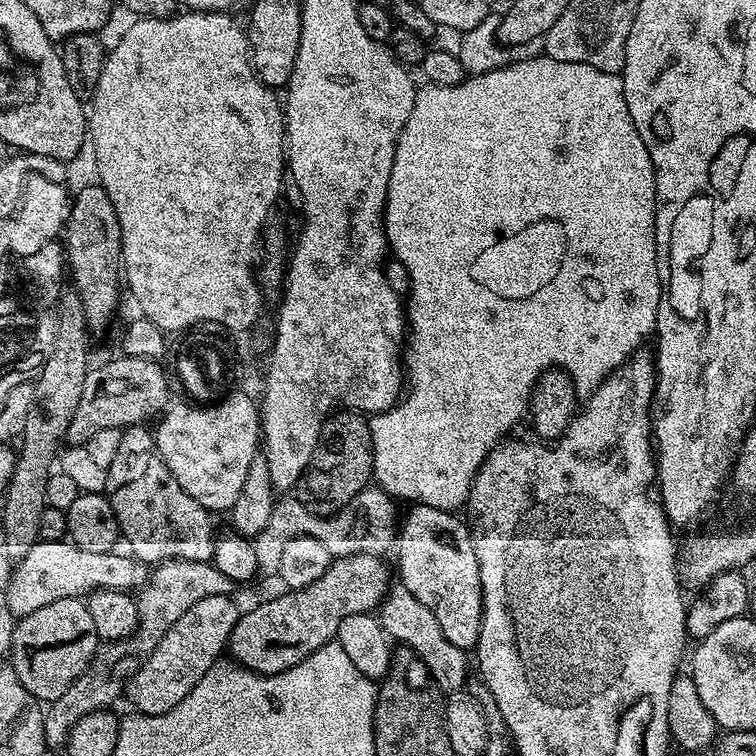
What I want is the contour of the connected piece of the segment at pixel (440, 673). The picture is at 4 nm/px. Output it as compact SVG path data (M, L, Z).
M403 586L389 587L387 596L380 602L378 619L385 632L397 645L414 650L414 654L422 658L426 670L430 670L432 680L441 693L459 692L467 685L464 684L468 680L465 649L449 642L446 634L442 634L442 626L438 626L438 618L434 618L434 614L430 614L430 610L426 610L426 606L422 606L422 602L418 602L418 598L410 594L410 590Z

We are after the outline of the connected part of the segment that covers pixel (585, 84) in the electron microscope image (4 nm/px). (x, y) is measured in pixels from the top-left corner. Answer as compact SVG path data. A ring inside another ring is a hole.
M537 54L533 60L509 62L504 67L490 70L488 73L465 75L461 84L454 86L438 86L425 83L417 87L414 98L414 110L410 110L410 118L406 118L406 126L396 143L394 166L390 170L390 182L384 207L384 233L388 239L391 255L400 259L404 272L408 275L408 296L406 292L406 343L402 348L402 367L406 373L406 391L397 400L396 405L385 412L377 412L368 420L368 428L372 431L372 474L375 483L383 488L389 496L401 501L415 502L441 508L444 512L460 510L468 503L468 495L472 489L474 478L480 473L480 467L472 464L472 446L470 436L478 436L478 430L484 428L502 428L508 433L515 429L520 419L525 419L528 402L532 399L532 390L540 381L546 370L566 372L576 387L576 395L580 398L591 396L592 392L606 379L615 368L624 365L625 360L632 359L645 347L644 339L651 337L656 330L658 306L660 305L660 271L656 261L656 171L650 162L650 154L646 150L646 142L638 134L634 126L634 118L630 118L630 110L626 106L623 75L594 70L594 66L586 66L578 62L558 62L554 58Z

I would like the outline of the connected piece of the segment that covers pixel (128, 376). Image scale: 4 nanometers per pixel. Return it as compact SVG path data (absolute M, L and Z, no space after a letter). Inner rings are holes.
M123 354L117 357L117 360L108 360L97 368L96 365L89 367L86 382L82 386L82 398L78 401L78 410L74 410L74 418L70 418L66 437L69 445L87 445L88 440L98 434L98 430L123 430L139 425L147 421L144 420L147 416L155 417L165 407L168 376L164 373L163 363L146 358L130 358Z

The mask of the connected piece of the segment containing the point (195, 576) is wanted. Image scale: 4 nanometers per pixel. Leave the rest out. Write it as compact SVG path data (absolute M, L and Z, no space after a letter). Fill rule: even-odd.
M165 560L163 564L155 565L151 569L147 584L139 589L138 595L135 597L136 631L126 640L113 640L105 643L97 651L92 660L92 665L80 675L78 682L74 682L74 686L70 686L70 690L66 690L66 694L62 694L62 698L51 701L50 707L45 711L44 743L48 745L49 749L63 749L67 745L68 731L74 726L74 722L78 722L78 718L82 718L91 712L103 712L111 709L113 707L112 703L119 696L121 699L128 681L132 679L132 675L139 670L142 662L146 662L146 658L150 658L150 654L154 652L154 646L158 646L158 642L162 642L162 634L166 634L166 630L170 630L170 626L174 626L174 622L178 622L178 618L182 618L182 614L186 614L186 610L190 610L190 606L194 606L194 602L202 602L202 598L210 598L211 596L229 595L233 591L231 588L234 588L234 581L226 578L226 574L222 574L222 570L218 570L215 564L207 560L202 562Z

